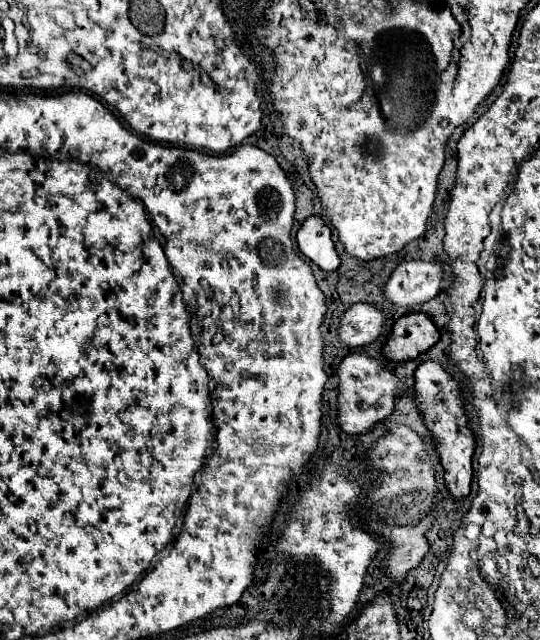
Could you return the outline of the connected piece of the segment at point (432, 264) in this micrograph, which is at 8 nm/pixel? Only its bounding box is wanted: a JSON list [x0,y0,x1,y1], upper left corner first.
[385,259,445,309]

